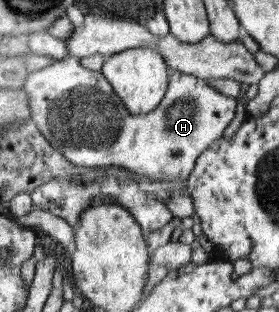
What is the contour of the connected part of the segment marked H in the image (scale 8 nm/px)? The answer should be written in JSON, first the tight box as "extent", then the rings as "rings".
{"extent":[24,56,237,181],"rings":[[[67,56],[61,60],[56,60],[53,64],[31,72],[30,76],[25,82],[24,91],[30,103],[30,118],[33,119],[38,128],[43,132],[43,136],[56,148],[59,152],[62,152],[67,160],[71,161],[71,164],[79,165],[82,167],[120,167],[133,171],[138,175],[151,177],[151,180],[156,181],[185,181],[194,170],[199,156],[204,154],[204,151],[208,150],[211,144],[215,143],[215,140],[222,138],[223,130],[229,126],[229,122],[235,118],[235,108],[237,108],[237,98],[231,98],[225,96],[222,92],[219,92],[215,87],[212,87],[205,79],[194,77],[193,75],[175,71],[169,81],[169,90],[166,91],[165,98],[153,111],[147,114],[133,116],[131,112],[125,110],[125,105],[121,102],[115,102],[115,94],[113,94],[113,100],[109,102],[109,92],[105,92],[105,88],[109,88],[112,84],[106,79],[101,71],[87,70],[83,68],[81,70],[81,64],[76,56]]]}

